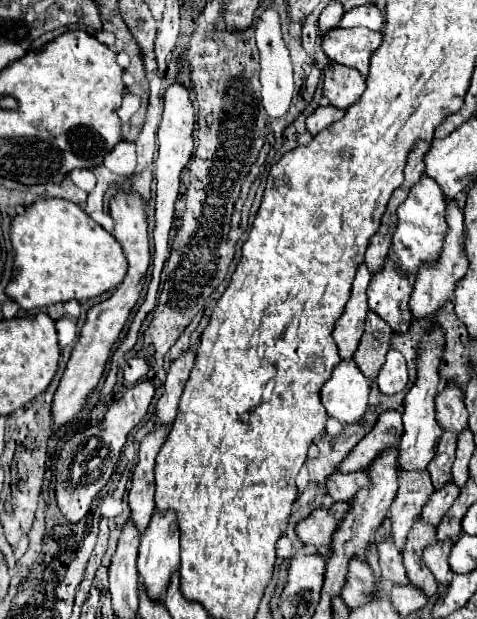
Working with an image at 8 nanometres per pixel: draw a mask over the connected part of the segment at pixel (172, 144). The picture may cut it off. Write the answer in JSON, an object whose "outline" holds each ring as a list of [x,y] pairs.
{"outline":[[[176,79],[164,93],[164,113],[162,113],[162,123],[160,123],[160,129],[156,133],[156,139],[158,139],[158,159],[156,159],[156,169],[154,169],[154,177],[156,177],[156,227],[154,227],[154,259],[152,259],[152,279],[148,285],[146,293],[146,299],[144,303],[138,307],[132,323],[130,323],[130,329],[128,329],[128,335],[126,339],[116,347],[114,351],[114,359],[112,359],[112,369],[108,371],[108,377],[104,381],[104,387],[102,387],[102,395],[108,395],[114,385],[116,385],[116,375],[118,375],[118,359],[122,359],[134,345],[136,345],[136,339],[138,339],[138,331],[140,331],[140,325],[144,321],[144,317],[156,307],[156,299],[158,299],[159,285],[161,282],[161,273],[164,269],[164,263],[170,255],[168,251],[168,235],[170,235],[170,229],[172,229],[172,221],[174,221],[174,203],[180,195],[180,173],[182,169],[186,167],[192,151],[194,151],[194,137],[192,137],[192,131],[194,131],[194,125],[196,125],[196,115],[194,115],[194,107],[192,107],[192,101],[190,101],[190,93],[188,89],[182,85],[180,79]]]}

